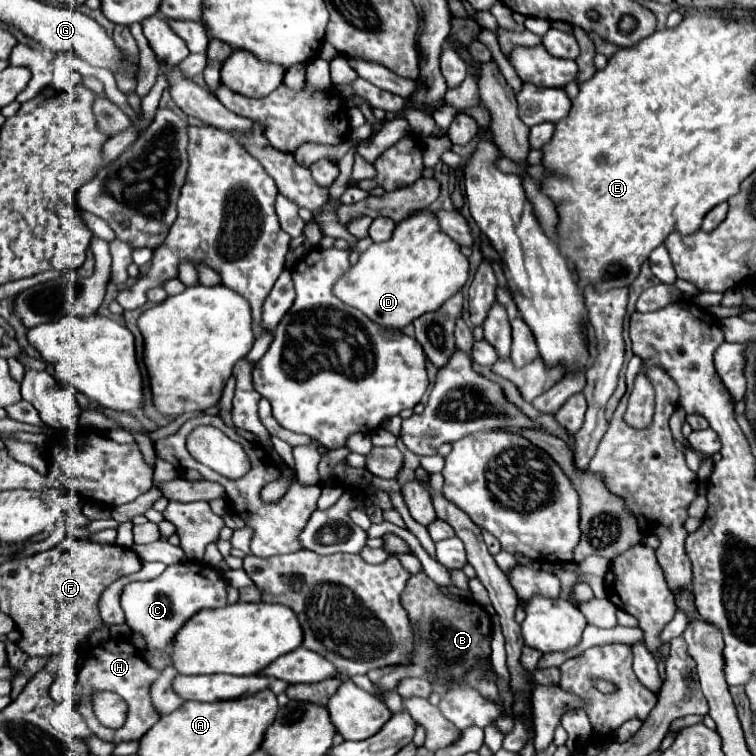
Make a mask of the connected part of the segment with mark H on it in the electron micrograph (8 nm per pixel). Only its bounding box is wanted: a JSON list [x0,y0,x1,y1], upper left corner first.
[78,639,160,745]

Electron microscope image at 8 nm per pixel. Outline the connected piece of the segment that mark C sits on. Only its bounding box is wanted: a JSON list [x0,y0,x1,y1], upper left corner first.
[122,563,226,649]

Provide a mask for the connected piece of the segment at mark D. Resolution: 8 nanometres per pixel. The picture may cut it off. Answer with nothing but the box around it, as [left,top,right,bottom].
[334,211,468,329]

